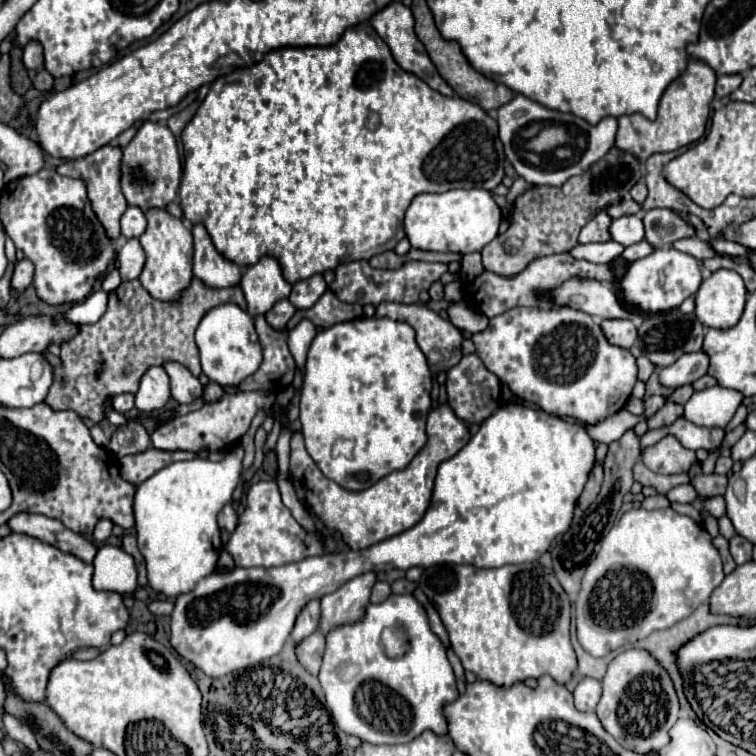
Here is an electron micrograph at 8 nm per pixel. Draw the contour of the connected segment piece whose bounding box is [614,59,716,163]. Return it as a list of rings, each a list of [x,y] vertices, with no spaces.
[[[688,59],[686,71],[678,79],[674,79],[664,91],[658,107],[658,117],[654,121],[648,121],[642,115],[618,117],[618,133],[614,147],[632,153],[634,157],[638,157],[640,163],[644,163],[654,153],[676,151],[684,145],[698,141],[706,133],[714,87],[716,87],[716,73],[706,63],[698,59]]]

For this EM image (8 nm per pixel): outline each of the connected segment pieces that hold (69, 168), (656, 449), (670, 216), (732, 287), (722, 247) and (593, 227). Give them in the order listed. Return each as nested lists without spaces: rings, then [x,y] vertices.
[[[106,145],[98,151],[94,151],[92,155],[86,155],[76,161],[68,161],[58,167],[60,175],[86,181],[86,191],[88,191],[92,209],[94,209],[98,221],[102,221],[102,227],[106,229],[106,237],[110,237],[112,241],[116,241],[120,237],[120,217],[128,207],[126,199],[122,197],[122,191],[120,191],[120,159],[122,159],[122,149]]]
[[[668,435],[656,445],[646,447],[642,451],[642,461],[654,473],[674,475],[674,473],[686,473],[696,461],[696,453],[682,447],[676,437]]]
[[[650,209],[642,221],[652,247],[670,247],[676,239],[694,235],[694,229],[670,209]]]
[[[732,269],[714,271],[696,291],[696,317],[712,329],[734,327],[744,311],[746,287]]]
[[[710,241],[712,247],[718,251],[718,253],[728,253],[728,255],[748,255],[752,253],[754,249],[746,247],[746,245],[738,245],[736,241]]]
[[[606,211],[598,213],[592,221],[588,221],[584,225],[584,229],[580,231],[578,243],[604,243],[604,241],[610,241],[610,233],[608,233],[610,221],[612,219],[606,215]]]

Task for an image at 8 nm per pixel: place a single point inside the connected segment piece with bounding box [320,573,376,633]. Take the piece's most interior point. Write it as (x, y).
(346, 605)

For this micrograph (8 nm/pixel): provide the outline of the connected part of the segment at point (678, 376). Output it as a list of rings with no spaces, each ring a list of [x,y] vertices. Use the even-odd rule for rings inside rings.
[[[686,353],[682,355],[674,365],[662,367],[658,371],[658,381],[664,387],[676,389],[688,383],[694,383],[702,375],[706,375],[708,369],[708,357],[704,353]]]

